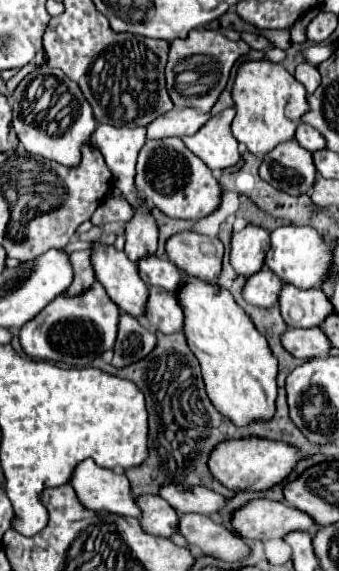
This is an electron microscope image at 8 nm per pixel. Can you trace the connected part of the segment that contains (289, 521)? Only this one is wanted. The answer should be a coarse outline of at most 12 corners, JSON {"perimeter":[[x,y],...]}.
{"perimeter":[[251,499],[233,511],[241,537],[273,539],[315,523],[283,501]]}

